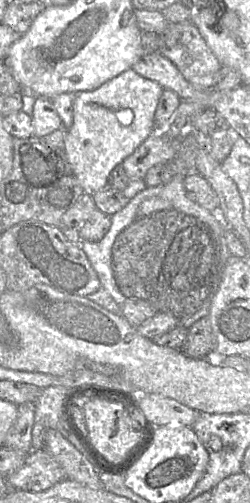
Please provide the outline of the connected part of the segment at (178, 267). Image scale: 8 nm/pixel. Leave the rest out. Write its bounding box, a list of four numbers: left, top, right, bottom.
[112,208,219,320]

